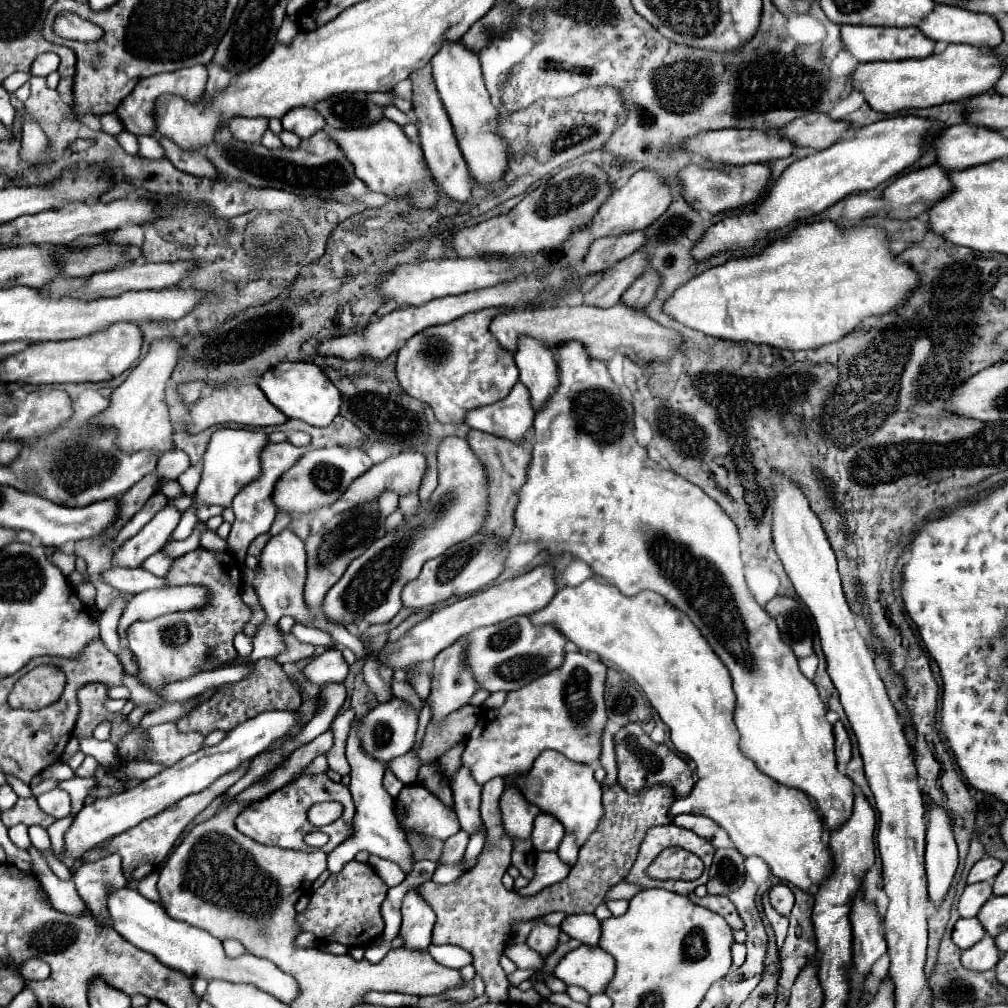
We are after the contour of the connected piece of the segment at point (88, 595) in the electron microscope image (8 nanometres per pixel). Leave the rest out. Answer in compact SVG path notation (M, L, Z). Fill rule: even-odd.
M82 582L76 586L76 594L80 598L80 602L84 602L84 606L92 606L94 604L94 596L96 596L96 588L92 582Z

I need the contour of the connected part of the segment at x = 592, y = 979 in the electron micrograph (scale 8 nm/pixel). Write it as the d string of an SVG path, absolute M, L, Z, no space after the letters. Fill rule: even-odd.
M582 944L560 958L554 976L566 984L584 988L588 994L600 994L614 974L614 958L600 946Z

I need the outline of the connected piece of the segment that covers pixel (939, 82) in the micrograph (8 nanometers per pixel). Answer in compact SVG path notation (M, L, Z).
M948 44L942 54L930 54L920 60L900 60L900 62L868 62L858 64L850 74L850 86L864 94L866 102L884 114L894 114L910 108L930 108L944 102L960 102L964 98L984 94L994 88L1002 74L1002 60L990 50L968 46L968 44Z

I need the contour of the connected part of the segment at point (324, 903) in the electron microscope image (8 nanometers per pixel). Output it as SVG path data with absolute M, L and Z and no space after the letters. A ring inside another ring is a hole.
M350 860L338 874L330 878L312 894L308 908L298 914L298 924L304 932L314 932L318 940L340 942L348 948L366 946L384 930L384 920L380 916L380 906L386 898L388 886L380 880L374 870L362 862ZM362 936L362 942L360 942Z

